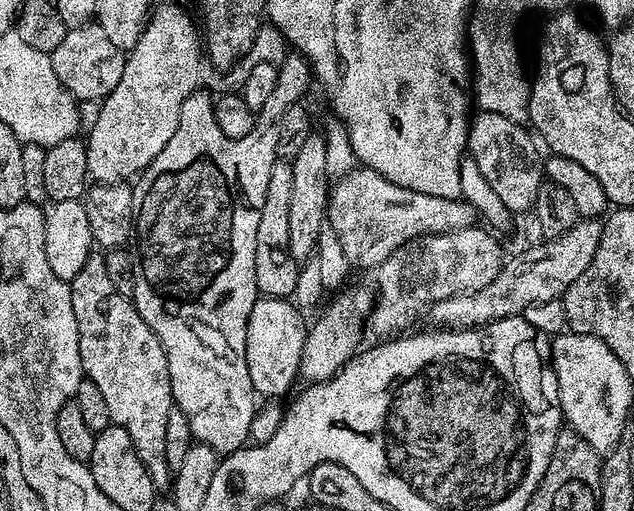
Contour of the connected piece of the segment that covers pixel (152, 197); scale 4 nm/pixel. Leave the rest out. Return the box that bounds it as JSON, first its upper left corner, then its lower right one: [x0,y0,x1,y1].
[131,54,311,454]

